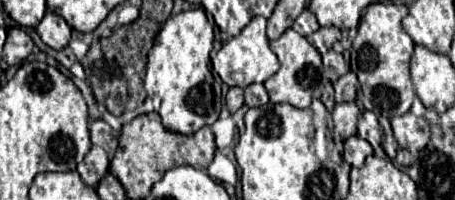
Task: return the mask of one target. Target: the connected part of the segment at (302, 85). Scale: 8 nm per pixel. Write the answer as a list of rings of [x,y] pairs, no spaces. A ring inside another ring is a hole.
[[[287,29],[279,39],[271,41],[271,51],[279,57],[281,69],[265,81],[265,89],[269,93],[271,103],[289,103],[293,107],[309,107],[313,101],[313,91],[321,85],[323,63],[319,51],[297,31]]]

